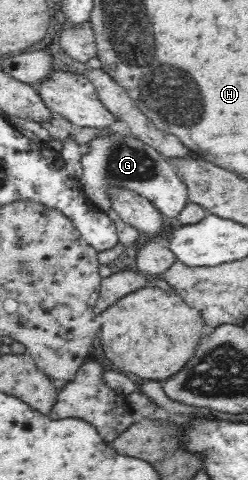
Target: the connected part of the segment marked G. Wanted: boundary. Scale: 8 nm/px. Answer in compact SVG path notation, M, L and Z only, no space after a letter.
M116 132L95 137L87 145L90 150L82 154L80 183L88 201L92 201L101 211L111 209L111 201L107 196L110 188L136 191L148 199L162 216L174 220L187 205L187 187L163 151L137 139L133 134L120 135Z

